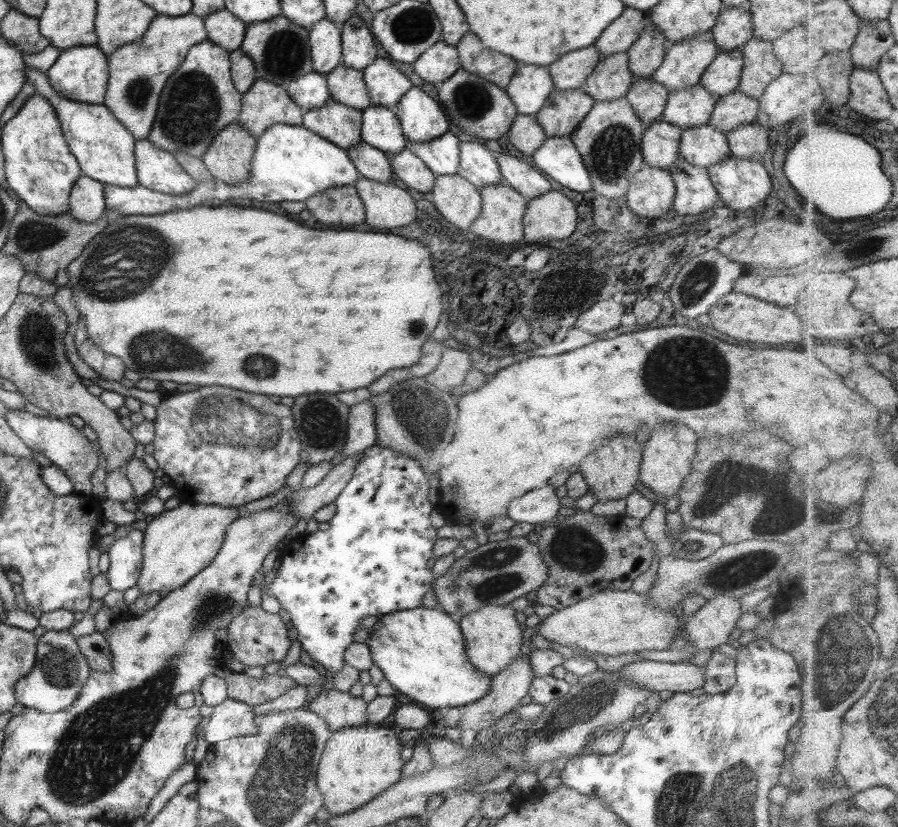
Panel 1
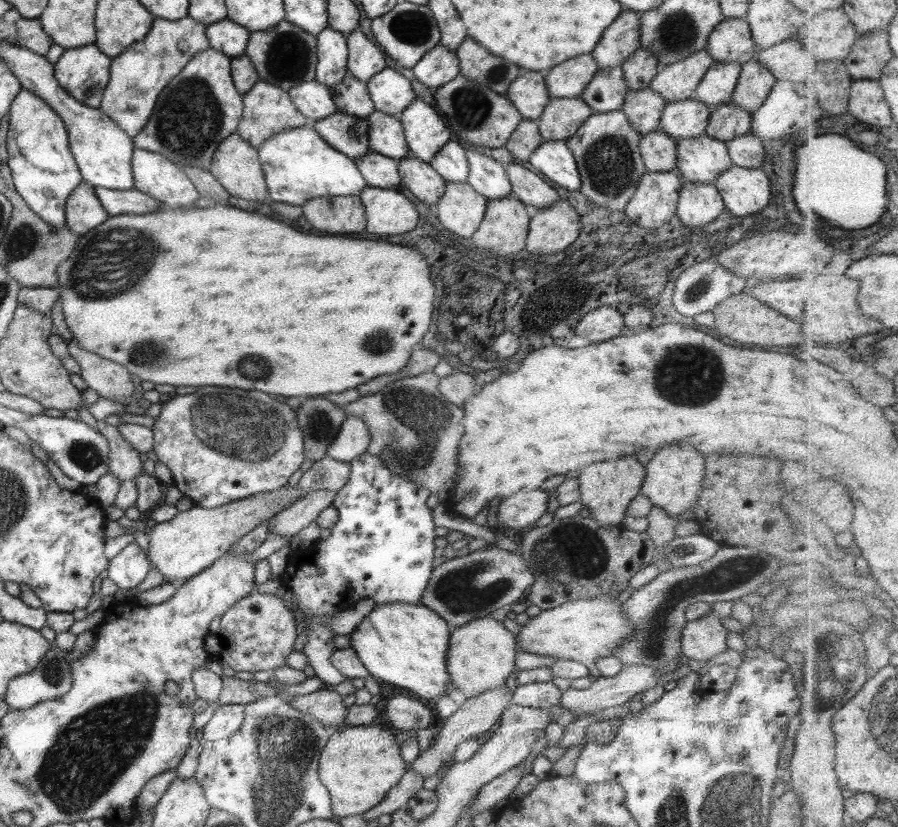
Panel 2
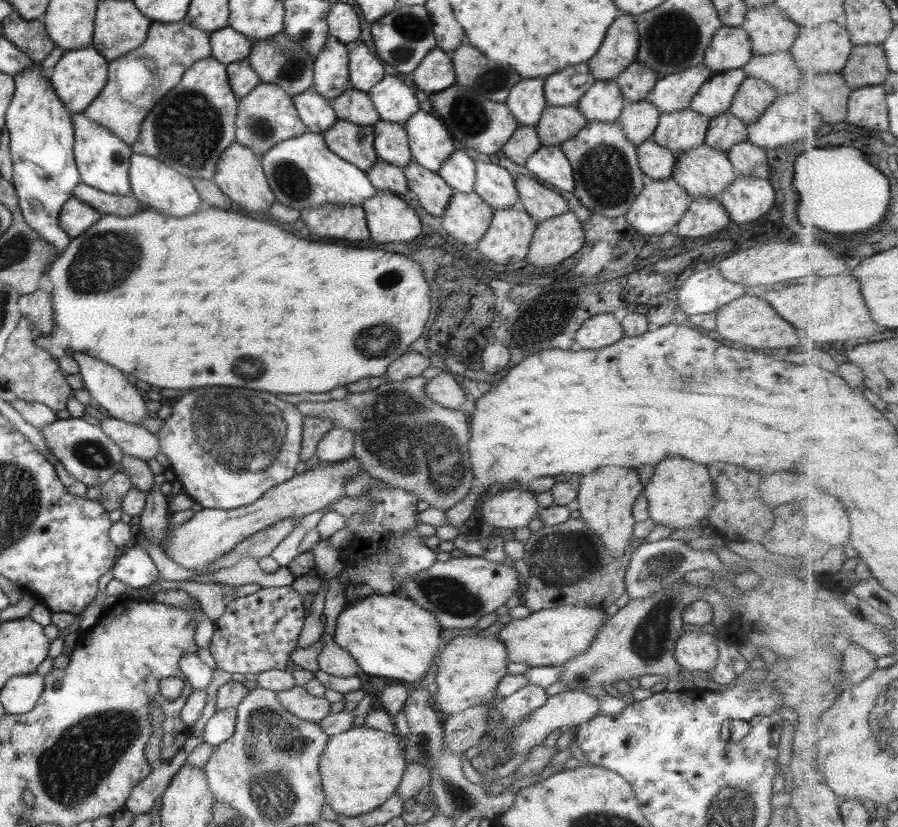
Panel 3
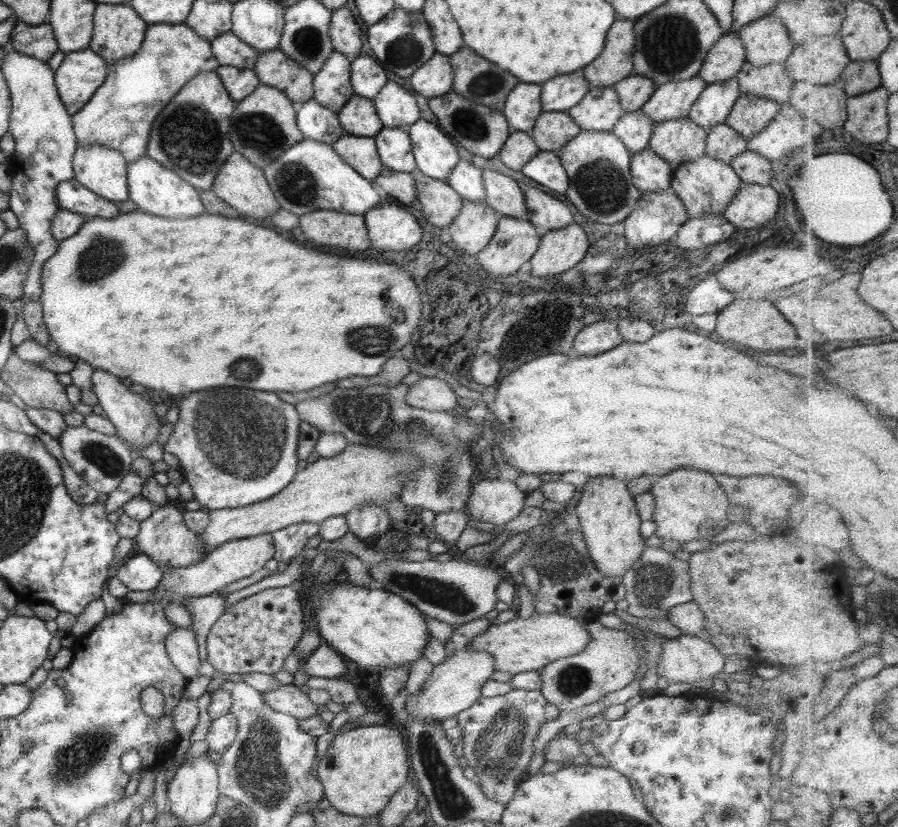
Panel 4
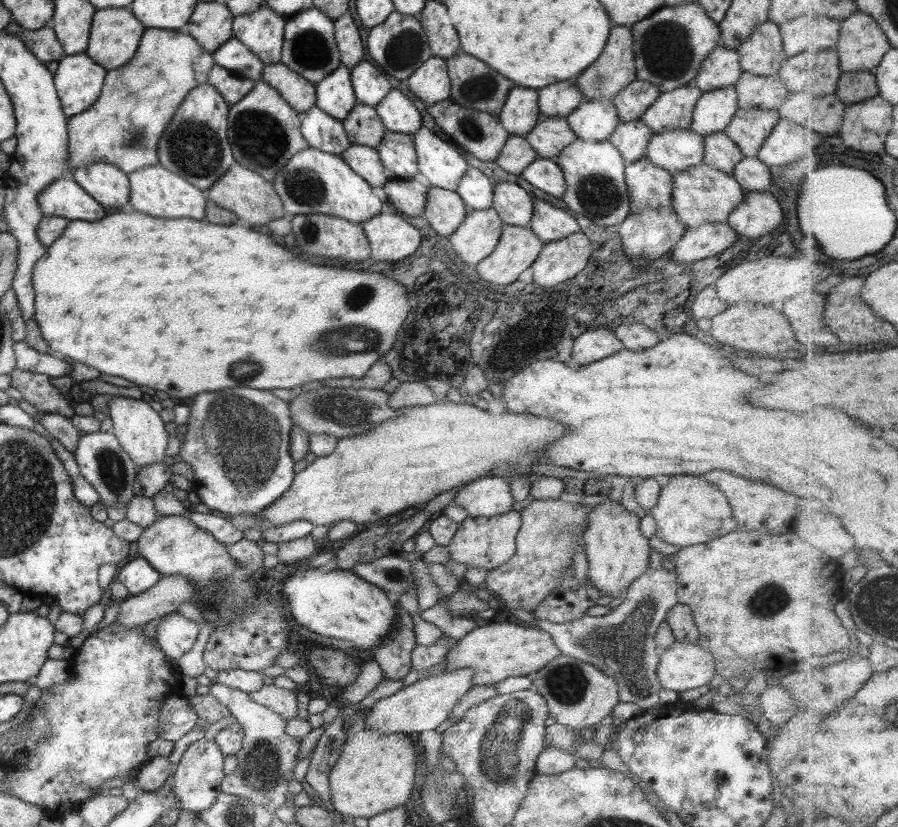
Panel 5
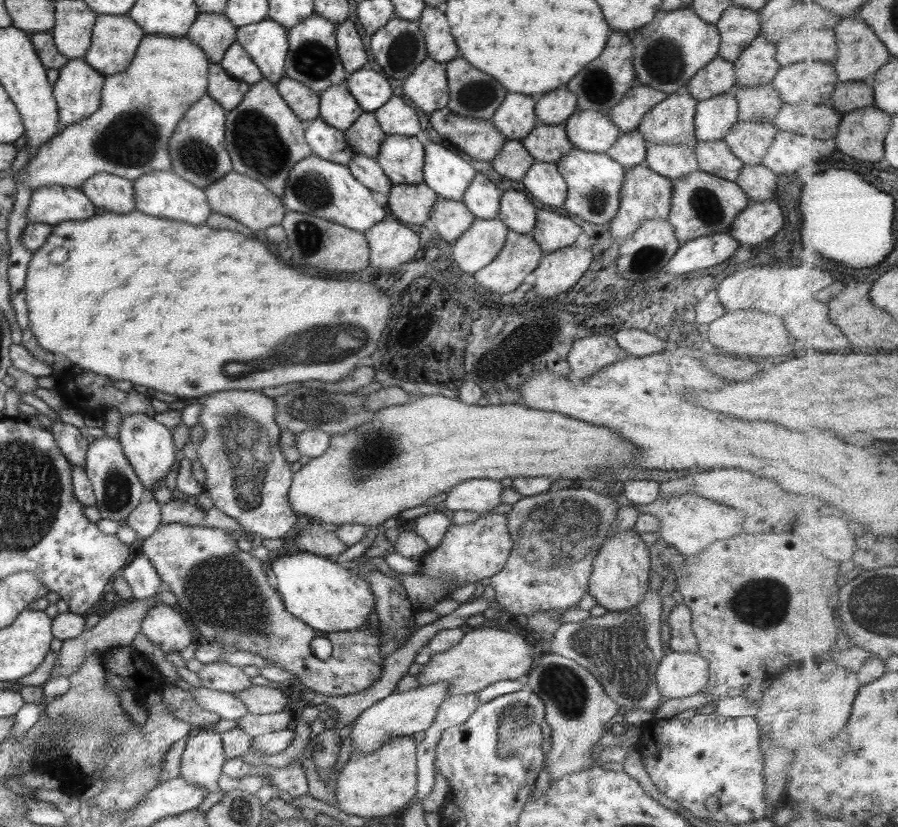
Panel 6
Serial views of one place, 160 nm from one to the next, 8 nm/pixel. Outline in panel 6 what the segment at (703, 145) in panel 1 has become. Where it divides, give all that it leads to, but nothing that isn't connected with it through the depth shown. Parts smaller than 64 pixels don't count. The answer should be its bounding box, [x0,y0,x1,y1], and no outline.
[667,170,750,244]

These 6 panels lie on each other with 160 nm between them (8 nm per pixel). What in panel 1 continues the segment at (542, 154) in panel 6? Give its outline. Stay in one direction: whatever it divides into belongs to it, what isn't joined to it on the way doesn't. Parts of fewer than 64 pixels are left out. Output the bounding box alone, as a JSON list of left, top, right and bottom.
[535,89,594,137]

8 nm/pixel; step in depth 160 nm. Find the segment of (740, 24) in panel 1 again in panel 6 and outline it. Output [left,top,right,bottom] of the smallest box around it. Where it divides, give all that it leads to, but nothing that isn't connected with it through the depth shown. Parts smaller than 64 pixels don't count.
[685,57,734,101]

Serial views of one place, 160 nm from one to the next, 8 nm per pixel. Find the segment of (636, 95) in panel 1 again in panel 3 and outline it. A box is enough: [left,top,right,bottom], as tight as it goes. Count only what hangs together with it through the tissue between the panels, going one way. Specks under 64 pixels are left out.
[617,100,660,147]

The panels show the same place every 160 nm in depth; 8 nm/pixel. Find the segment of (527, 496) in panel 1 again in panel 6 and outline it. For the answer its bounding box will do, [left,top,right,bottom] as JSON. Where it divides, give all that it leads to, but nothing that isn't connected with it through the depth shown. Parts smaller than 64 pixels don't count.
[441,479,503,514]

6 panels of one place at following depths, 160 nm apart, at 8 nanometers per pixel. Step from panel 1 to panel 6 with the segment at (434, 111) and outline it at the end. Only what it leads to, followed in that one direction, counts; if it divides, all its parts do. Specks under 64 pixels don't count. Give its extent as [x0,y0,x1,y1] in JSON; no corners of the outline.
[422,139,477,201]

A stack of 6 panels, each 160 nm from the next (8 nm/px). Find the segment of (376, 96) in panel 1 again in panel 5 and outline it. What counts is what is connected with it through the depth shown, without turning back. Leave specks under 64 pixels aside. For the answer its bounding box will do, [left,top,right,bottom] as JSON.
[374,89,422,136]

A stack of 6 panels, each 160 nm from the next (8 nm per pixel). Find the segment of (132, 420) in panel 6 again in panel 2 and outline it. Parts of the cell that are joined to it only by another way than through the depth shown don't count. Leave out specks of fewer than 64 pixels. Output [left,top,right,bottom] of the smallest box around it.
[68,339,133,407]

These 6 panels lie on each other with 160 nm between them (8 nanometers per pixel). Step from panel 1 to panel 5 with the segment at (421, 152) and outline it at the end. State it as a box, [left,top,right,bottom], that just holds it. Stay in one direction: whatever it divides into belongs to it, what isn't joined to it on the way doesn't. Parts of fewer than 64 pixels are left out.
[454,166,493,210]

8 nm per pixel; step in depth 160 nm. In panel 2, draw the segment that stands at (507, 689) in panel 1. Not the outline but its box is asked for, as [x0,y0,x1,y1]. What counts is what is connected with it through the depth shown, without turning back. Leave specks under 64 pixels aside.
[408,684,513,779]

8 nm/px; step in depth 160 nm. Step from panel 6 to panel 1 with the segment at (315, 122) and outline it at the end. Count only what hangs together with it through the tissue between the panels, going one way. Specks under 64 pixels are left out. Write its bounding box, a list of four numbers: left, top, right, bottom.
[286,71,330,113]

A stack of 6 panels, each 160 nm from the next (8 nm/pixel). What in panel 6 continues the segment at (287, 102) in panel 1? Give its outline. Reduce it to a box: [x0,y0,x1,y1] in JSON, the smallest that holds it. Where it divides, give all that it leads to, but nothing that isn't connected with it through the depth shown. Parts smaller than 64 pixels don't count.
[225,79,312,199]

